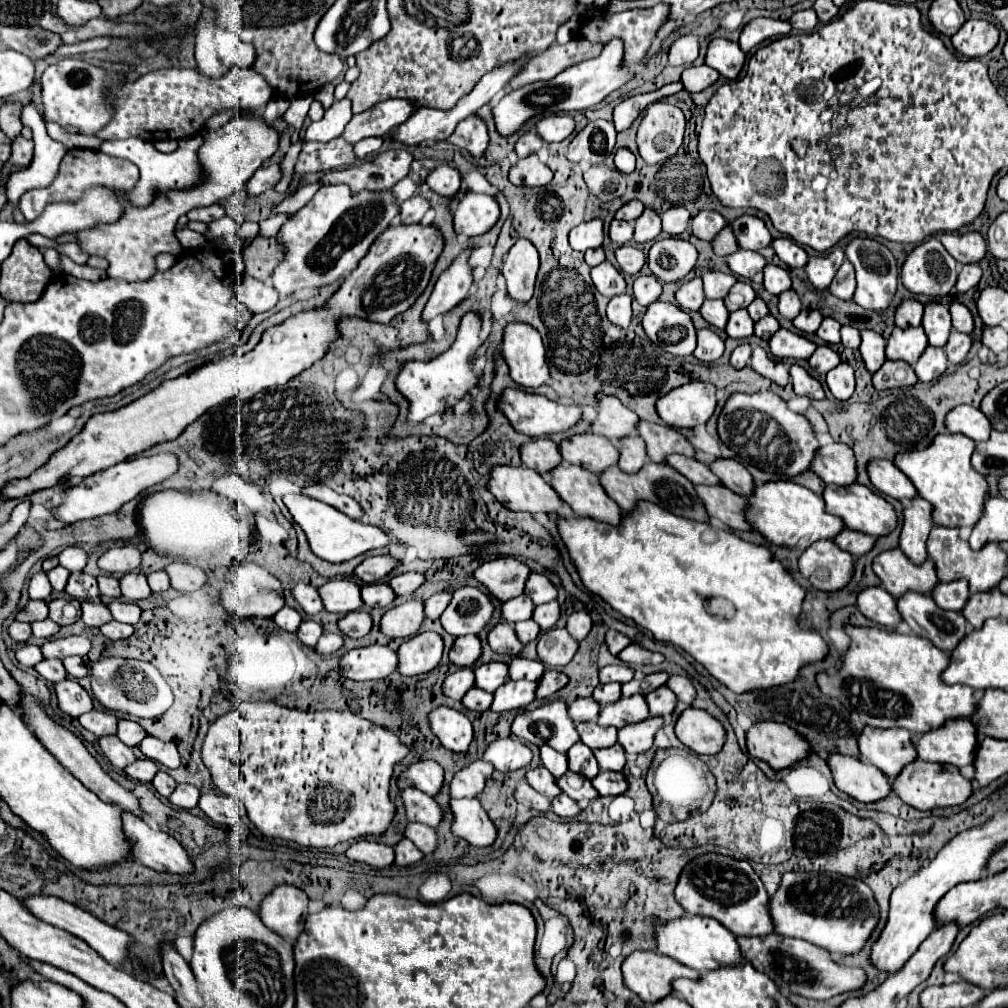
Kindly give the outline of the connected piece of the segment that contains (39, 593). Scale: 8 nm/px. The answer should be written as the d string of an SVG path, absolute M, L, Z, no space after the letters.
M44 571L36 573L32 579L30 579L30 587L28 587L28 593L30 593L30 599L48 599L50 597L50 581L46 577Z

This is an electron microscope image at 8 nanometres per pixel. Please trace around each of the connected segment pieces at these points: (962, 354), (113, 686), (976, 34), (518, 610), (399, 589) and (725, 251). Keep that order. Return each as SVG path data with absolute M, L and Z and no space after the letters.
M954 329L948 343L946 343L946 347L944 347L944 351L946 351L948 361L952 365L962 365L966 361L966 355L968 355L970 347L972 347L972 337L964 335L964 333L958 333Z
M110 657L92 667L92 693L98 703L114 713L126 713L140 719L156 719L172 705L172 691L158 669L146 661Z
M970 19L966 21L956 35L952 35L952 45L964 57L976 59L990 53L1000 39L1000 31L984 21L984 19Z
M520 595L520 597L514 597L506 603L502 603L502 617L506 619L506 623L514 625L518 621L524 621L524 619L532 619L532 613L534 613L534 603L530 601L528 595Z
M414 571L412 573L402 573L402 575L392 577L388 583L390 583L390 587L394 589L396 595L410 595L424 583L424 575L414 573Z
M726 227L726 231L720 231L716 235L716 239L712 241L712 247L714 247L714 253L718 257L728 257L730 253L734 253L734 251L740 249L738 241L734 239L734 233L730 231L730 227Z

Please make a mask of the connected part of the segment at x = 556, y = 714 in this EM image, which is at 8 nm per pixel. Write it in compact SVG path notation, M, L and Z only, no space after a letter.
M552 701L534 711L516 715L512 733L528 743L534 743L538 747L550 745L562 753L580 741L580 735L574 721L568 717L568 705L564 701Z

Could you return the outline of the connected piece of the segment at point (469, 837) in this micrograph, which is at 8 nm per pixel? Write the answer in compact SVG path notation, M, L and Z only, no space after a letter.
M452 799L450 807L454 813L452 831L458 837L474 847L490 847L496 841L498 829L478 799Z

